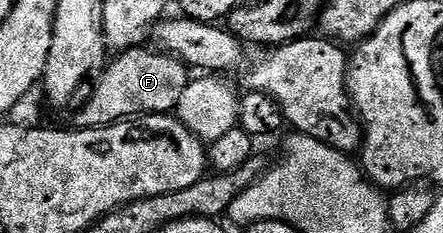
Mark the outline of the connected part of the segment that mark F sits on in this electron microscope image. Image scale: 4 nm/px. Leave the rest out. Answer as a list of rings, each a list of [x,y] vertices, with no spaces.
[[[160,48],[145,49],[122,50],[114,57],[117,58],[114,62],[112,59],[100,71],[98,78],[101,79],[92,83],[93,91],[90,92],[85,107],[77,114],[76,125],[80,129],[110,126],[143,114],[168,114],[176,111],[179,100],[191,81],[190,67]]]

